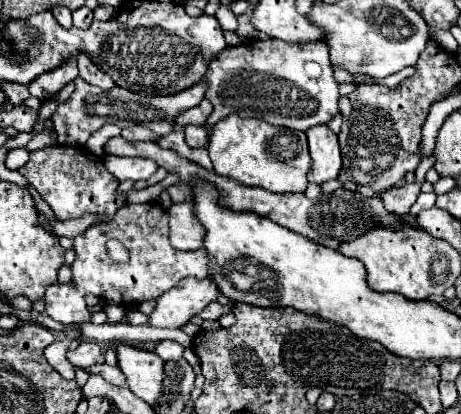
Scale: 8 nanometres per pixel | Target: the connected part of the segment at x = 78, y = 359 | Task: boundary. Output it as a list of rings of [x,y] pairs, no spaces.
[[[95,340],[81,342],[75,350],[67,352],[67,358],[69,358],[69,362],[73,366],[81,366],[81,368],[89,368],[93,364],[103,364],[105,362],[103,350],[101,350],[101,346]]]

